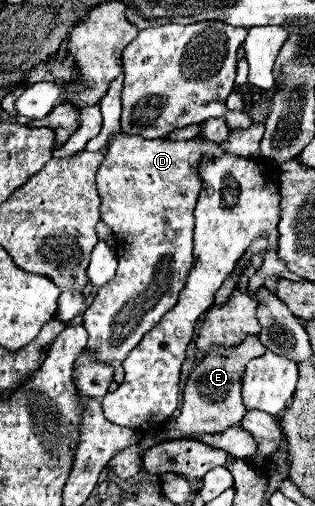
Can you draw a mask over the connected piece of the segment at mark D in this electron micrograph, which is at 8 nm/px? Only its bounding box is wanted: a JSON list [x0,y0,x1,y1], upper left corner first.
[84,123,264,384]

